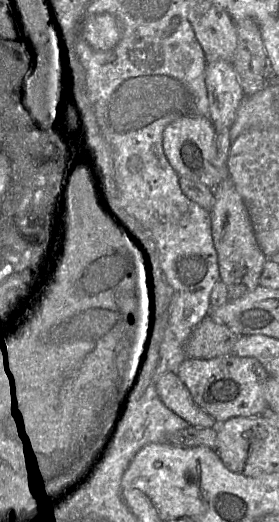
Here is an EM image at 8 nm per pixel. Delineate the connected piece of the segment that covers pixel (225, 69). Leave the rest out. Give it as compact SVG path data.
M217 60L207 63L206 87L209 118L216 131L230 130L244 97L232 62Z

